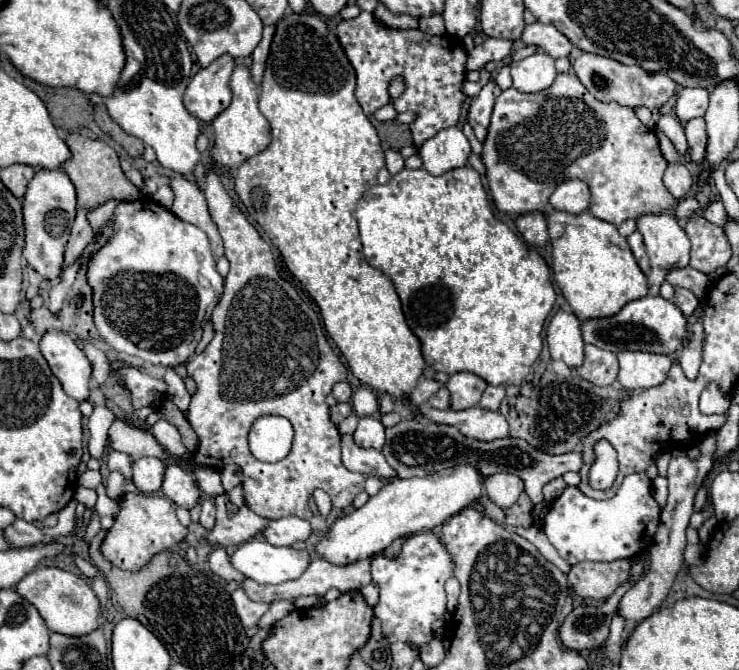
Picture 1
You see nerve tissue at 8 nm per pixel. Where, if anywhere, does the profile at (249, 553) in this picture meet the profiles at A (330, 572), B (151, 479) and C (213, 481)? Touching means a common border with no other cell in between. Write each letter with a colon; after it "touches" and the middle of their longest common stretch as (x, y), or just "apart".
A: touches (279, 582)
B: apart
C: apart

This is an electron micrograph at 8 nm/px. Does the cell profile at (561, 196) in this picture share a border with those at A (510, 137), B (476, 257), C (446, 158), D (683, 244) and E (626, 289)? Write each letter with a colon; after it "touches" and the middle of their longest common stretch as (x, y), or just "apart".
A: touches (569, 179)
B: apart
C: apart
D: apart
E: touches (568, 212)

